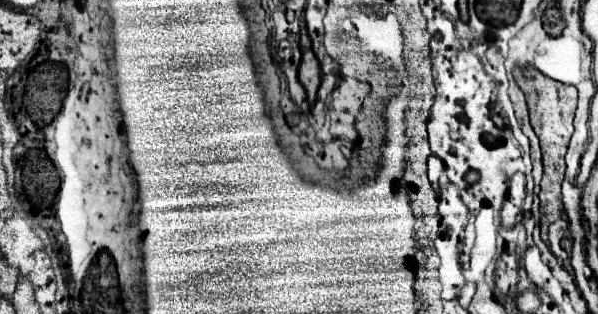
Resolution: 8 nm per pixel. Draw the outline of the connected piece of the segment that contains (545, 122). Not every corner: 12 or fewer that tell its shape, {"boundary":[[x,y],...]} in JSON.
{"boundary":[[532,66],[512,70],[540,138],[540,226],[562,218],[564,154],[576,88]]}

